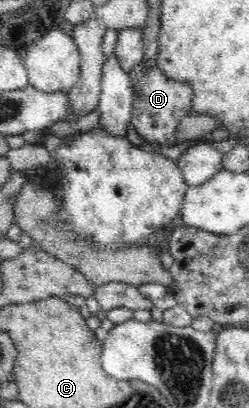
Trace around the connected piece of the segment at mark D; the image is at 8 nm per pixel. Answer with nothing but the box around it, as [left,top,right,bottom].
[129,63,193,146]

